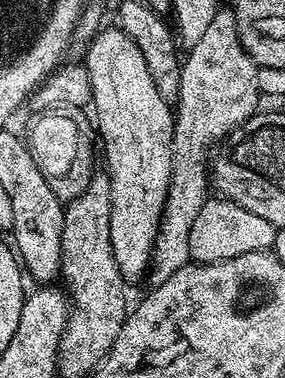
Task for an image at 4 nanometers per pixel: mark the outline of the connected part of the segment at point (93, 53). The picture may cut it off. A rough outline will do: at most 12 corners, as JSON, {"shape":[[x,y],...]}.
{"shape":[[101,29],[82,64],[108,157],[110,244],[149,273],[174,110],[138,44]]}

